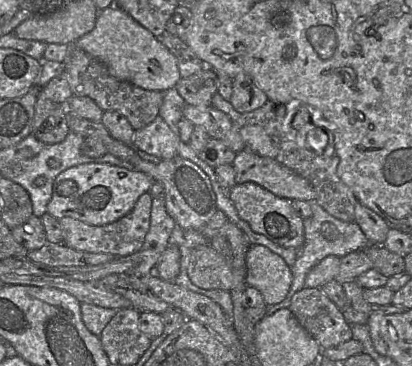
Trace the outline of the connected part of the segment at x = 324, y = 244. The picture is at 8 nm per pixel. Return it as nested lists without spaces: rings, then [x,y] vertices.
[[[316,200],[309,203],[312,209],[312,215],[304,219],[304,243],[296,249],[296,261],[291,268],[293,281],[290,290],[282,302],[266,307],[267,316],[272,315],[280,309],[289,308],[293,295],[304,288],[307,274],[321,260],[327,256],[341,258],[353,251],[363,250],[370,245],[369,240],[355,221],[345,222],[331,216]]]

